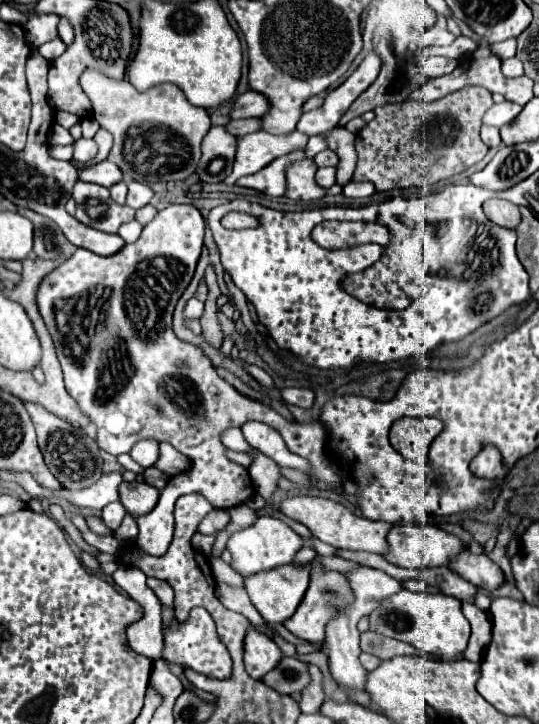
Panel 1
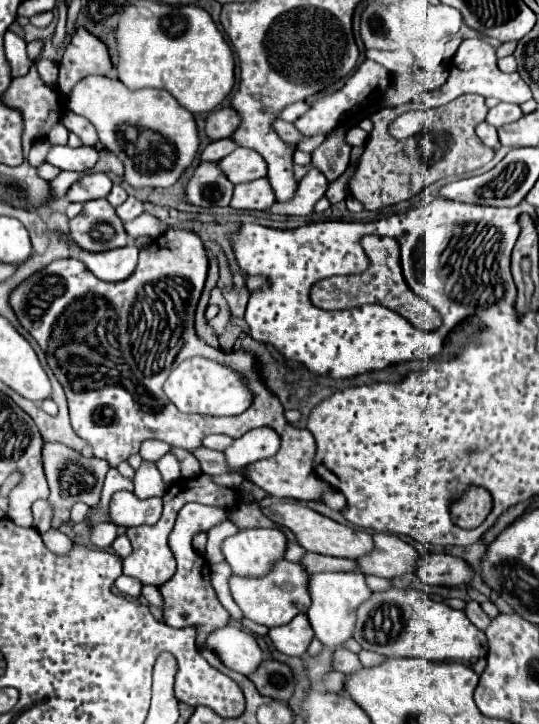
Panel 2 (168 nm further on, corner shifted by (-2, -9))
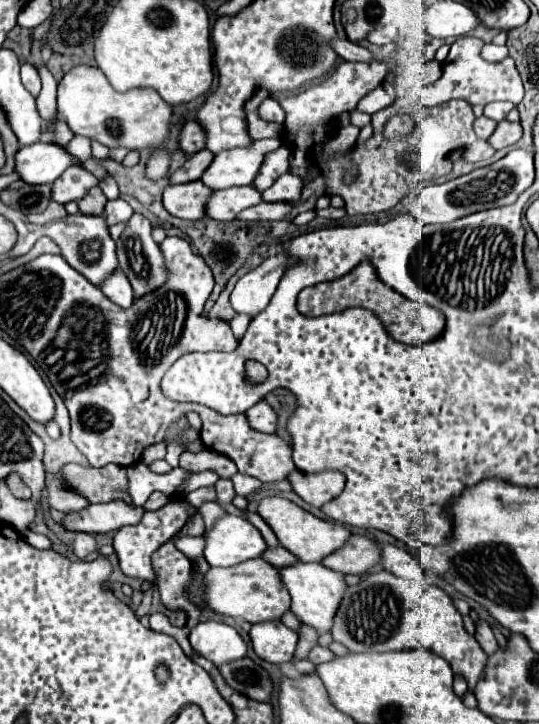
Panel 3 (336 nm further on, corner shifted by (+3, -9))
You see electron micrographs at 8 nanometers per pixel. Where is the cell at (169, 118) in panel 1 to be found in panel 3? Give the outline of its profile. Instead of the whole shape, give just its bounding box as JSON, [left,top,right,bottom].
[57,64,171,180]

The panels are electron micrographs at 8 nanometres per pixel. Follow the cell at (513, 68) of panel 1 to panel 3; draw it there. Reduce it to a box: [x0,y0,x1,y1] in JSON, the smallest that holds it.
[481,44,507,62]

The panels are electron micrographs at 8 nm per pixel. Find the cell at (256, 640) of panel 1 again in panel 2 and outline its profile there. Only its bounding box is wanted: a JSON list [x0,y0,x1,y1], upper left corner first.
[208,626,264,676]

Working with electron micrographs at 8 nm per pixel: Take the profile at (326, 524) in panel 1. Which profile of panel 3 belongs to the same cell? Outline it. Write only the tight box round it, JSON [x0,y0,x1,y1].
[257,496,351,562]

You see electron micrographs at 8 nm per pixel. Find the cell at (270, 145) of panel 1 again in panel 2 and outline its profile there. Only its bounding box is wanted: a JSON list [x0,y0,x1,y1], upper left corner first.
[220,148,268,184]

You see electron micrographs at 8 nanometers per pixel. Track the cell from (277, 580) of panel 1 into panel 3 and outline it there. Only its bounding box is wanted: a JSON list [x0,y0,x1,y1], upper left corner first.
[201,558,289,624]

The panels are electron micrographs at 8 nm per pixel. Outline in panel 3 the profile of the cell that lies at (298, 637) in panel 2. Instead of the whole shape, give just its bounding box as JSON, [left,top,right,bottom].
[249,620,311,672]

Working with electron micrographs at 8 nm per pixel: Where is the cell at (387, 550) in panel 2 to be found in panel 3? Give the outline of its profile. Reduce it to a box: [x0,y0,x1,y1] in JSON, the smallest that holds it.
[323,534,379,574]

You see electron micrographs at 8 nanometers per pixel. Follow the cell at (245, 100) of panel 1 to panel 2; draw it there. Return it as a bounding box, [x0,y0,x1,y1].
[206,108,242,140]

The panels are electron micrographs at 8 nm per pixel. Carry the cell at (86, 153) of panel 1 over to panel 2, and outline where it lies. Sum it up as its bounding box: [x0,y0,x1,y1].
[46,146,98,170]

